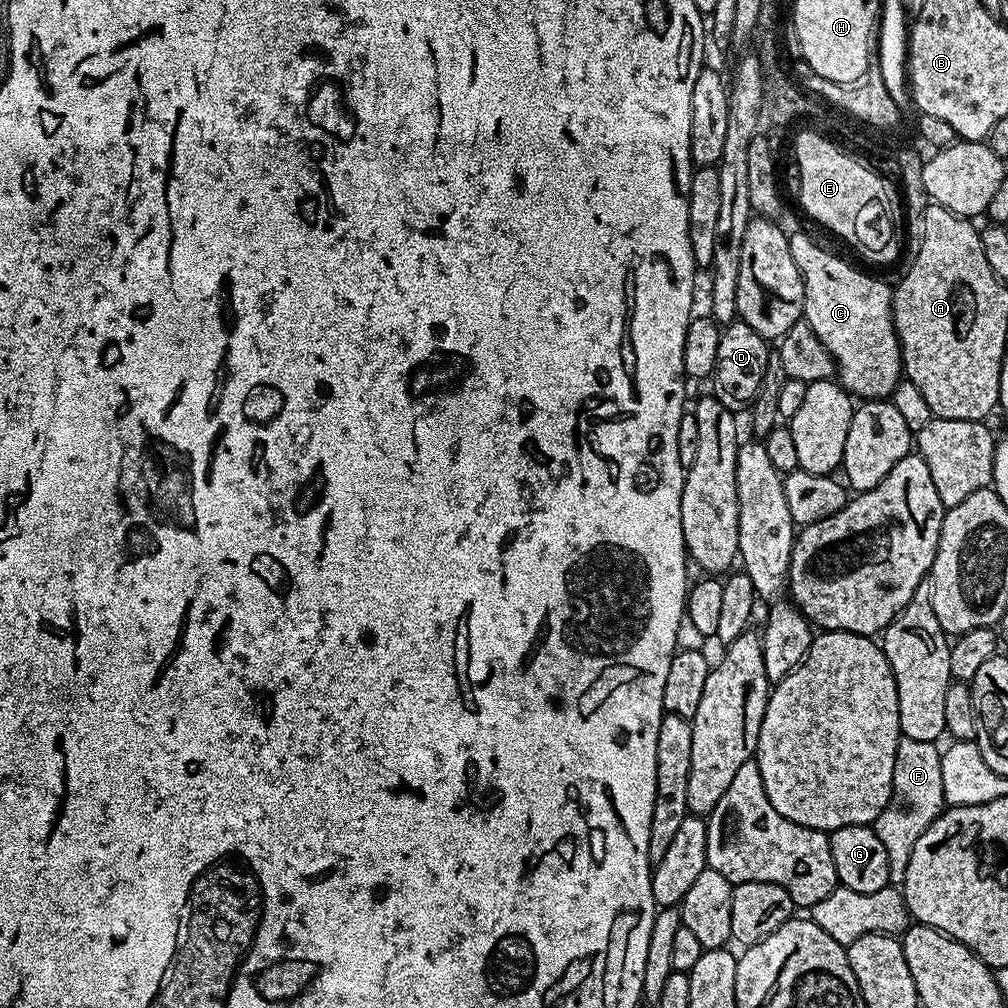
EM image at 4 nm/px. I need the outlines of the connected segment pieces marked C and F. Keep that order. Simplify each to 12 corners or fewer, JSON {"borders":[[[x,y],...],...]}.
{"borders":[[[804,232],[803,319],[856,398],[902,379],[890,284]],[[901,737],[890,804],[872,825],[903,885],[910,850],[945,807],[941,749]]]}

